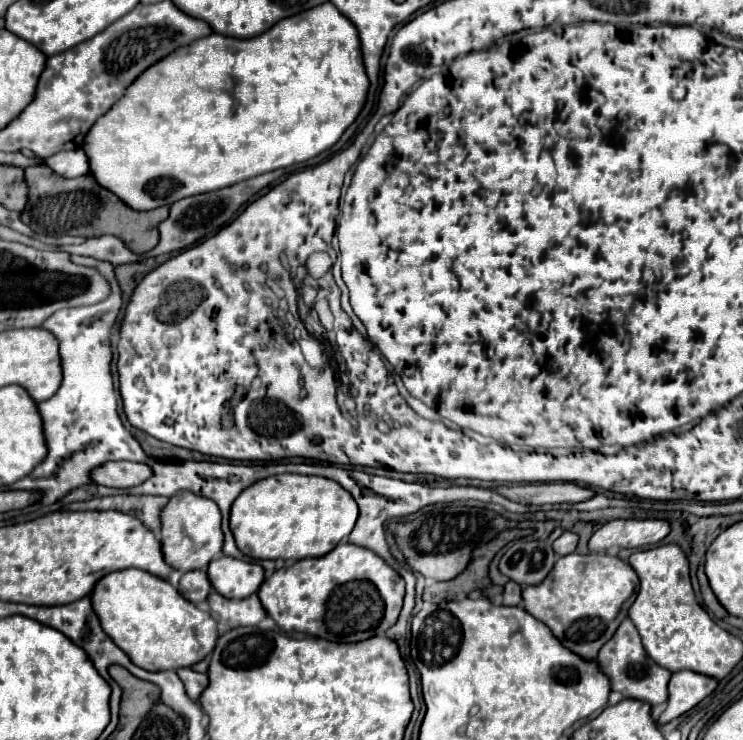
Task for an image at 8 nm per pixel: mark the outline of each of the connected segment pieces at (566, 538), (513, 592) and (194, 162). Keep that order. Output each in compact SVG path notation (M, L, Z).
M563 532L563 534L555 540L553 550L557 552L557 556L565 556L565 554L575 552L577 542L579 542L579 536L577 536L577 534L573 534L573 532Z
M507 582L505 592L503 592L503 604L505 606L521 606L523 596L521 596L521 586L517 582Z
M325 2L317 8L311 8L309 12L301 12L297 16L289 16L281 22L277 22L273 28L263 32L261 36L255 38L231 38L231 36L221 36L221 34L211 34L207 38L201 38L193 42L187 48L179 48L165 60L157 62L149 70L145 70L123 94L123 98L105 114L97 124L91 128L91 132L85 138L83 150L89 156L91 164L91 174L95 180L109 188L113 194L117 194L123 202L127 202L133 210L153 210L165 204L173 204L181 198L193 196L193 194L203 194L203 192L213 192L219 188L225 188L229 184L237 184L241 180L285 168L297 162L305 162L323 150L331 148L341 134L355 122L359 116L361 108L365 106L367 100L367 90L369 90L369 78L365 76L365 66L361 64L361 40L357 36L357 28L353 28L353 22L349 22L331 2Z

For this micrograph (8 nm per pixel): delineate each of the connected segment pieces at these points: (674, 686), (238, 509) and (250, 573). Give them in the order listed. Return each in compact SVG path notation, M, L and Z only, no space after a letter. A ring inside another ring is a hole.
M677 672L669 680L669 702L665 712L659 718L659 724L667 724L693 706L697 706L703 698L707 698L717 688L717 680L697 674L697 672Z
M281 474L241 492L231 508L231 532L237 548L255 560L319 558L347 540L357 516L357 502L337 482L321 476Z
M223 556L209 564L211 586L225 598L245 598L259 590L265 570L259 564Z

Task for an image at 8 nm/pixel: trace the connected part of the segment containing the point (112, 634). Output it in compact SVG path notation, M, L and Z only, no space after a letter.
M119 570L107 574L97 582L91 600L105 634L109 634L109 638L133 660L135 666L141 666L151 672L191 668L213 652L213 646L219 638L217 622L211 618L209 612L199 610L195 604L185 600L167 580L151 576L145 570Z

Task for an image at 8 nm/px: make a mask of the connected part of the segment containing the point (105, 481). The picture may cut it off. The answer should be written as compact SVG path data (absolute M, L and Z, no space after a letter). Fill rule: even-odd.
M105 462L91 474L93 482L109 488L131 488L143 484L149 476L153 476L153 470L147 464L137 462Z

